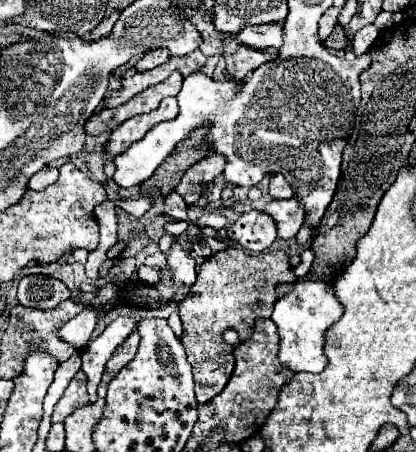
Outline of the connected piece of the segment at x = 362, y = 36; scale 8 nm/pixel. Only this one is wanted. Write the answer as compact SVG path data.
M371 24L363 27L353 37L352 50L356 56L362 55L377 40L377 28Z

